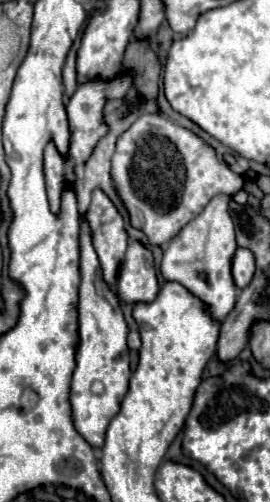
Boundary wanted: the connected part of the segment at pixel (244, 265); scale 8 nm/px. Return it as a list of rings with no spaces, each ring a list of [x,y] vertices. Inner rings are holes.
[[[236,249],[232,259],[232,277],[238,289],[244,289],[254,277],[254,255],[248,249]]]

